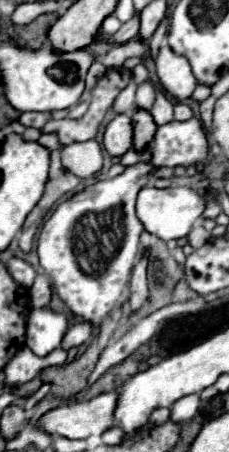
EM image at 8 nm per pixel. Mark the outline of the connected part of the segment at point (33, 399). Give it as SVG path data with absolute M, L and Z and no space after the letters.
M49 383L42 384L42 386L40 387L40 389L38 389L38 391L36 391L30 397L28 397L25 407L27 409L33 408L39 401L41 401L48 395L50 389L51 389L51 384Z

